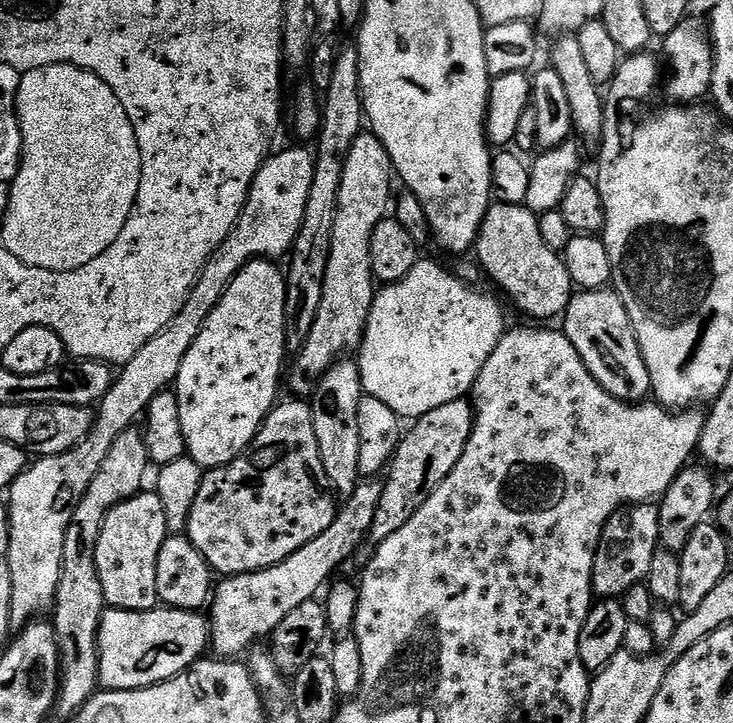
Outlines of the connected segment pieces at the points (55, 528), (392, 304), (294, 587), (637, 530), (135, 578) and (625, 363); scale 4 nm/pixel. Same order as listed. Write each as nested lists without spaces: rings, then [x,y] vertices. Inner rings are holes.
[[[311,147],[308,148],[284,148],[281,152],[273,151],[265,160],[264,164],[258,170],[258,174],[254,174],[252,179],[252,185],[248,191],[248,197],[244,203],[244,209],[242,214],[238,218],[238,222],[230,230],[230,234],[216,247],[214,254],[204,264],[204,269],[200,271],[200,277],[196,280],[196,285],[192,287],[192,292],[188,296],[188,300],[182,306],[182,310],[178,310],[178,314],[174,314],[172,321],[160,331],[154,338],[150,338],[150,342],[146,342],[146,346],[142,346],[142,350],[138,350],[138,354],[134,354],[134,358],[130,358],[130,362],[123,365],[119,369],[118,375],[113,379],[112,389],[105,394],[104,399],[100,401],[98,405],[98,415],[93,419],[92,429],[88,431],[88,436],[81,442],[76,444],[69,452],[63,452],[57,456],[41,456],[33,459],[31,463],[25,467],[21,472],[19,478],[13,482],[12,487],[7,489],[6,507],[8,509],[8,561],[10,562],[10,582],[12,583],[12,589],[10,590],[10,618],[12,619],[12,628],[19,630],[26,624],[32,623],[33,620],[43,617],[45,614],[53,611],[56,603],[56,591],[58,590],[58,582],[60,581],[60,575],[62,574],[62,546],[66,546],[66,530],[70,526],[70,518],[74,514],[74,510],[78,510],[78,506],[82,502],[82,498],[86,494],[86,490],[90,486],[90,482],[94,482],[94,474],[98,474],[98,466],[102,466],[102,462],[106,459],[106,454],[110,454],[110,446],[114,446],[114,438],[118,438],[118,434],[125,432],[127,428],[133,427],[138,421],[145,415],[148,407],[151,404],[151,400],[160,392],[171,389],[176,383],[176,375],[178,370],[182,366],[182,358],[186,358],[186,354],[190,354],[190,346],[194,346],[194,342],[198,338],[200,328],[206,326],[206,318],[210,318],[210,314],[218,306],[218,302],[222,298],[222,294],[230,286],[230,282],[234,282],[234,278],[242,271],[251,260],[270,260],[273,262],[279,261],[279,256],[287,257],[291,253],[294,242],[298,238],[298,230],[302,226],[302,214],[306,214],[306,198],[310,198],[310,182],[314,182],[314,166],[316,165],[316,154]]]
[[[420,258],[406,278],[396,284],[383,285],[372,299],[364,340],[358,349],[365,396],[386,402],[394,414],[408,422],[430,414],[430,410],[438,410],[438,406],[446,406],[446,402],[465,399],[475,386],[478,374],[482,374],[486,358],[494,354],[506,331],[499,302],[476,292],[480,290],[469,286],[449,269],[448,272],[442,265]]]
[[[361,479],[354,494],[343,501],[334,522],[330,522],[330,526],[322,530],[314,542],[306,542],[302,550],[290,554],[290,558],[286,558],[282,564],[275,564],[273,568],[221,579],[210,602],[211,651],[220,658],[239,657],[239,652],[247,653],[255,640],[263,636],[264,639],[271,637],[278,622],[282,622],[290,610],[302,606],[302,602],[317,599],[316,591],[320,587],[323,589],[337,575],[335,572],[359,550],[364,539],[369,539],[383,490],[384,485],[379,479]]]
[[[655,503],[619,508],[602,530],[592,571],[593,593],[605,600],[615,600],[625,596],[635,584],[644,584],[650,574],[650,562],[654,562],[654,554],[659,547],[660,509]]]
[[[141,491],[139,496],[114,506],[110,514],[106,514],[102,534],[98,538],[96,561],[98,578],[102,578],[104,602],[108,608],[148,612],[157,607],[158,552],[169,535],[166,513],[155,491]]]
[[[599,288],[589,292],[577,291],[562,317],[562,331],[566,338],[578,350],[586,370],[594,374],[598,386],[614,398],[629,402],[644,402],[649,399],[652,390],[650,370],[646,370],[646,358],[638,346],[630,314],[615,290]]]

